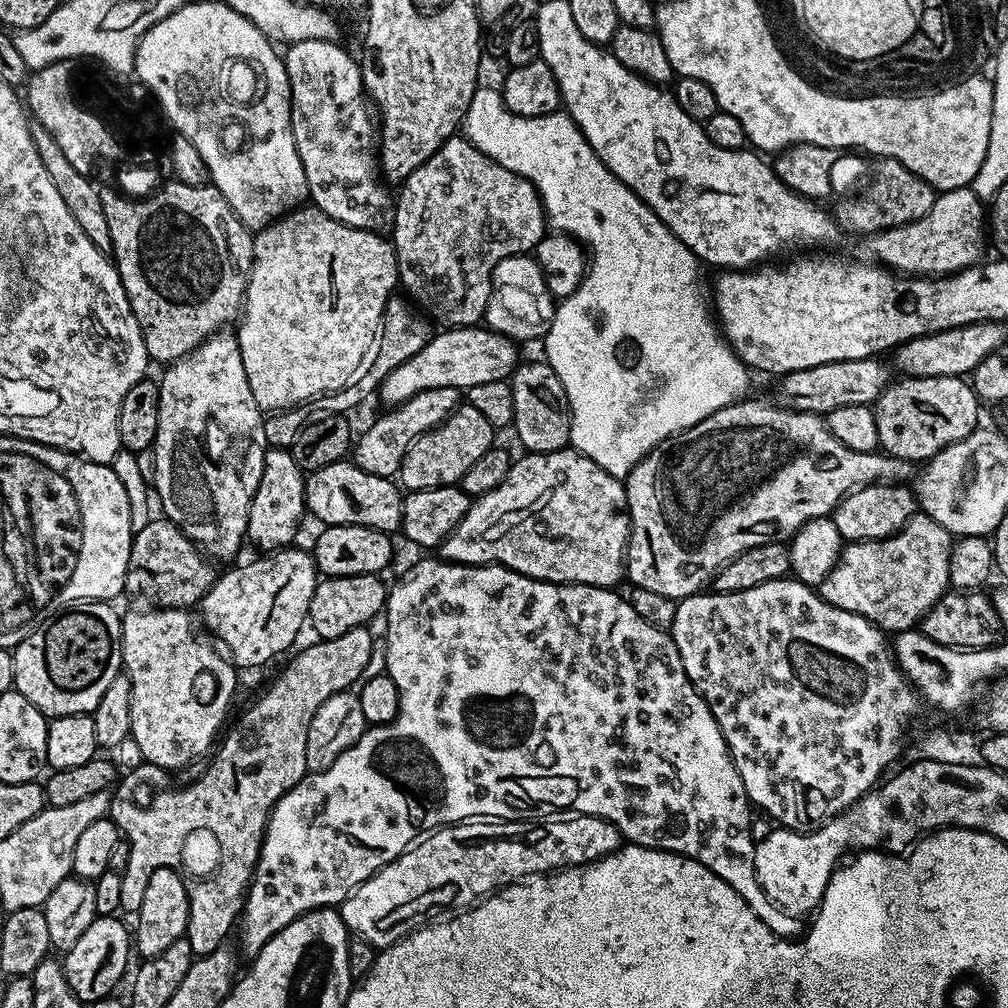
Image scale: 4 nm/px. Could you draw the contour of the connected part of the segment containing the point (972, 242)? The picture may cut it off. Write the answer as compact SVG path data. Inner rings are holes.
M971 187L940 192L926 218L918 218L909 224L877 232L869 240L872 240L868 244L869 250L872 251L871 259L897 273L939 278L945 274L959 272L961 268L971 268L977 263L981 259L980 251L983 250L984 244L986 248L986 204L978 198L978 194L972 192Z

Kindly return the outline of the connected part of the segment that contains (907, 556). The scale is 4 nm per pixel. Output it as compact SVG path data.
M923 514L911 516L908 525L885 540L858 540L843 545L840 559L832 572L818 586L818 591L830 606L838 606L847 612L858 614L888 634L897 634L915 629L925 614L949 591L950 556L954 537L934 518Z

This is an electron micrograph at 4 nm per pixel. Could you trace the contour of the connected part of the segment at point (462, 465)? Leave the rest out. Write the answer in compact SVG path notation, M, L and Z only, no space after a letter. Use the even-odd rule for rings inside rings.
M467 402L461 403L452 415L446 417L436 428L430 428L420 435L406 450L398 480L408 492L417 492L427 488L442 488L445 484L459 485L462 474L494 446L494 430L490 422L479 410L474 410Z

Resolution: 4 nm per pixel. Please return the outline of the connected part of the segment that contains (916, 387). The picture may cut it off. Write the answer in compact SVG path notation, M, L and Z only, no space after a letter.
M914 376L889 383L874 402L880 448L909 462L927 462L946 446L966 438L981 423L981 401L967 379L959 376Z

